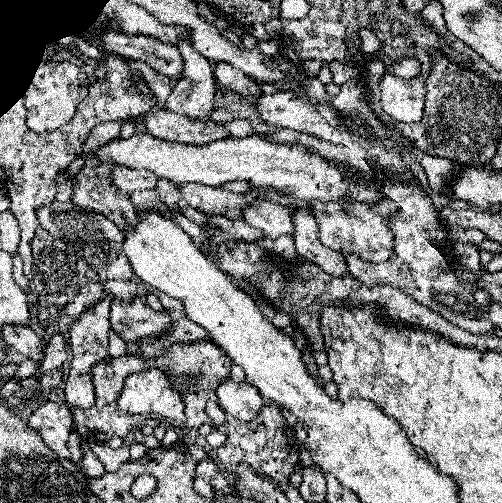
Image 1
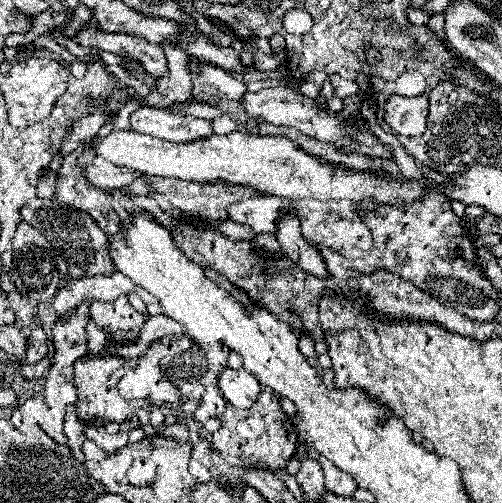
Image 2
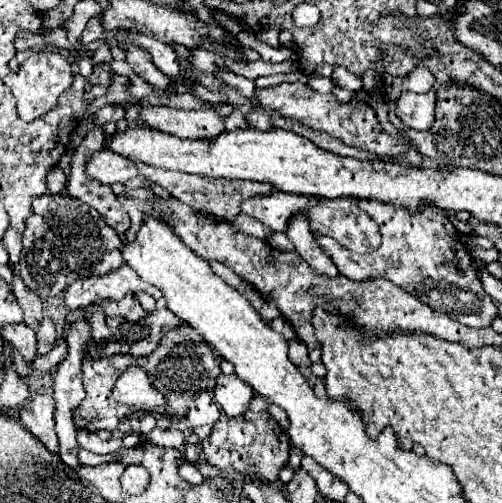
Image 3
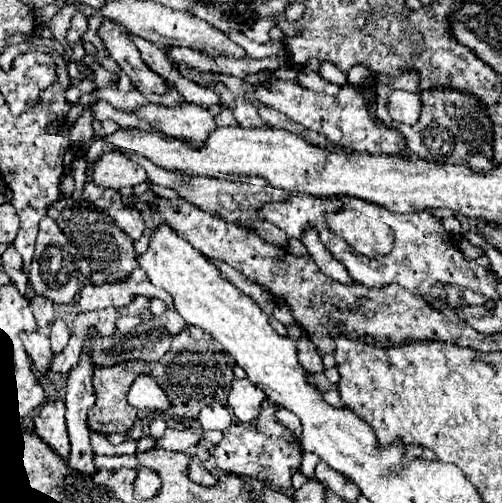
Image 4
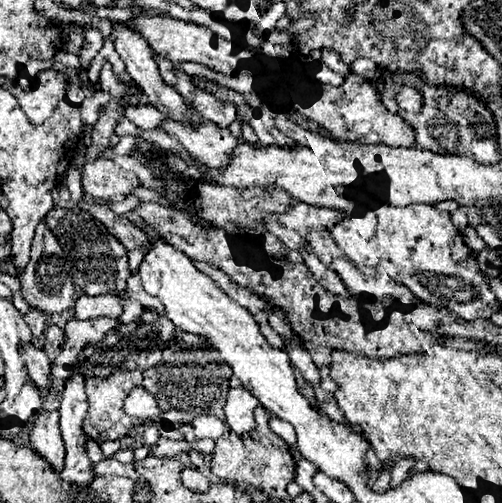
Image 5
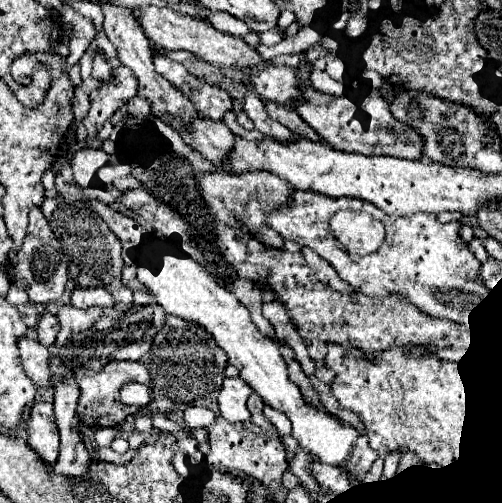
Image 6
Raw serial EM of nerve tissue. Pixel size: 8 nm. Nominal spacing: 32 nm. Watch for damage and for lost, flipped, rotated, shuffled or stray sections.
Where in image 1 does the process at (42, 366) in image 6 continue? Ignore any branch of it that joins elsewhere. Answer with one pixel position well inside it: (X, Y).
(21, 338)

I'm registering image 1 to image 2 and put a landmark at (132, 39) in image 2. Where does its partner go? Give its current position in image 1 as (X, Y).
(151, 44)

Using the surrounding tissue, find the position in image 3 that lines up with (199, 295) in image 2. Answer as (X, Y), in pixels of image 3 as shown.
(207, 290)

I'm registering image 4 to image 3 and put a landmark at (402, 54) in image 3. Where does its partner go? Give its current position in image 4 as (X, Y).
(390, 51)

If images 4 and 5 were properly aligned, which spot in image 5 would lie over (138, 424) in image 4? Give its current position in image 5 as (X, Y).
(132, 432)

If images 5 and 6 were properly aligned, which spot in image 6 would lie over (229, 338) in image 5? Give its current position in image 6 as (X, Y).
(223, 327)

